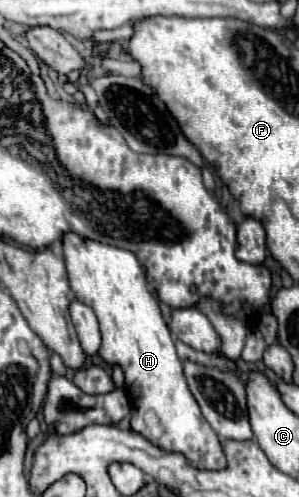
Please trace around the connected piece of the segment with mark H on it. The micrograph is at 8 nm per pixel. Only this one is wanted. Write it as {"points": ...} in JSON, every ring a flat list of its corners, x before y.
{"points":[[66,233,62,245,64,245,64,263,68,269,72,293,78,301,92,307,98,317,100,333,102,333,102,345,98,353,106,363,110,365,118,363,124,369,126,393,132,401,132,431,144,435,152,445,164,451,182,453,188,459,188,463,196,469,208,469,208,471,224,469,226,467,224,447,216,431,208,427,208,421,204,419,196,399,192,399,192,393,188,391,188,383,184,383,184,365,176,355,176,347,166,327,166,321,160,313,158,299,148,291,144,269,138,263,136,255,126,249,84,239,76,233]]}

